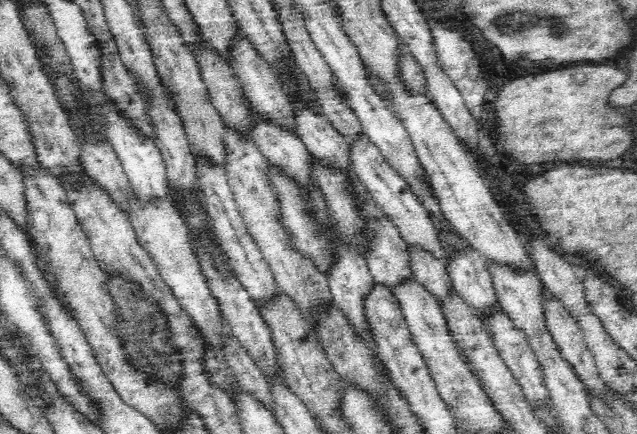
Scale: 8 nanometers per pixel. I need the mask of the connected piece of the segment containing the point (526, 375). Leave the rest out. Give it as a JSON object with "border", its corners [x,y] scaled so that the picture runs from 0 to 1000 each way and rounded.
{"border":[[[783,724],[769,742],[769,765],[777,797],[790,823],[793,839],[807,857],[812,880],[826,908],[826,922],[857,922],[856,892],[849,889],[849,864],[845,862],[843,836],[826,797],[824,776],[812,763],[793,724]]]}

